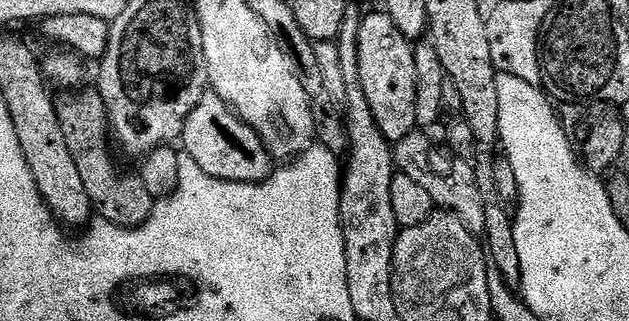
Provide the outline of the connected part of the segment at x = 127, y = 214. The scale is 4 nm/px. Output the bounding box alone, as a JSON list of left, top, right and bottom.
[56,88,154,226]

